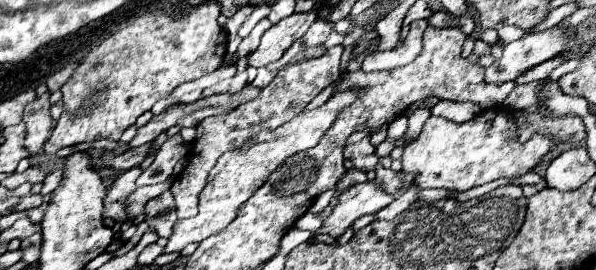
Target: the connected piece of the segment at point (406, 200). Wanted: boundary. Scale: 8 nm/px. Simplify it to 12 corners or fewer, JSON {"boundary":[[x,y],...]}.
{"boundary":[[429,117],[403,151],[415,189],[375,217],[393,220],[423,189],[469,191],[531,171],[545,135],[505,139],[513,117]]}

